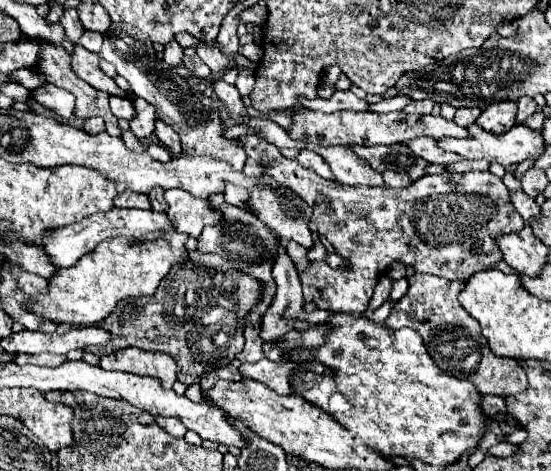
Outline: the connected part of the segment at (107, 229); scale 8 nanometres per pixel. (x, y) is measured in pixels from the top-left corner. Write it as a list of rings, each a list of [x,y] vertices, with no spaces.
[[[113,207],[109,211],[85,217],[79,223],[49,231],[49,235],[43,239],[41,247],[47,251],[47,255],[51,257],[51,261],[57,267],[71,267],[83,255],[91,253],[105,239],[125,237],[129,241],[141,241],[143,237],[147,237],[151,233],[167,233],[169,229],[173,229],[173,221],[167,217],[167,213],[153,211],[153,209],[121,209],[121,207]]]

